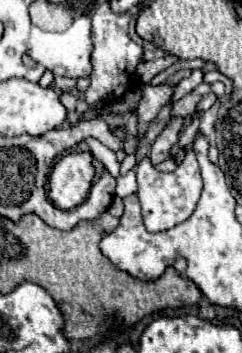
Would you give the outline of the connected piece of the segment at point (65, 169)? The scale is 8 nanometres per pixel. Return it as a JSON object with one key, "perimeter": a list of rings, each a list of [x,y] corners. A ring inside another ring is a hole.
{"perimeter":[[[68,153],[66,163],[56,163],[48,179],[48,197],[60,209],[80,205],[92,185],[94,167],[90,153]]]}

